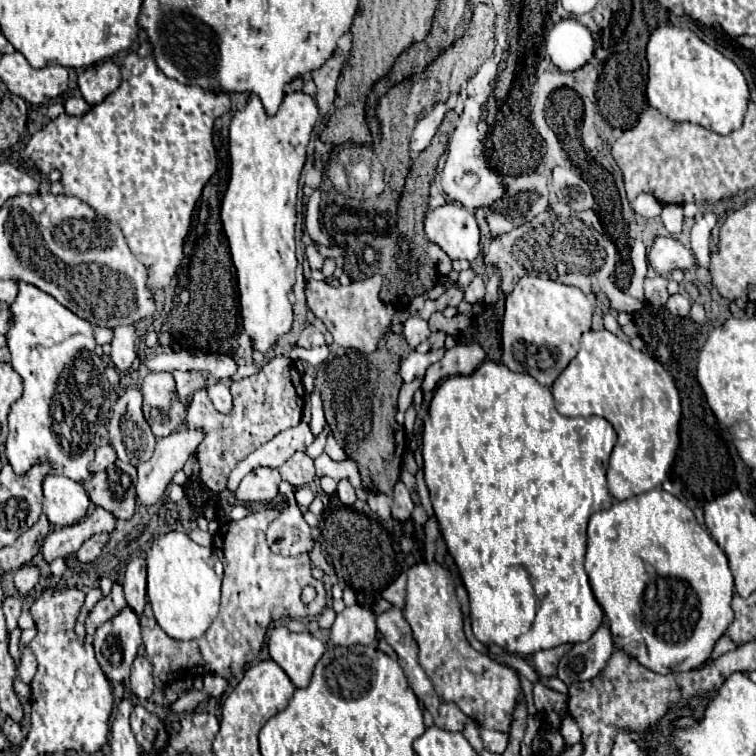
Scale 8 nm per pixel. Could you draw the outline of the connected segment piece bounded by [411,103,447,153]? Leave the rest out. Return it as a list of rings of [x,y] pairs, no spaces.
[[[437,103],[433,107],[433,111],[415,125],[415,131],[413,131],[413,137],[411,137],[411,151],[419,153],[431,143],[431,139],[433,139],[437,127],[441,125],[445,113],[447,113],[447,105],[445,103]]]

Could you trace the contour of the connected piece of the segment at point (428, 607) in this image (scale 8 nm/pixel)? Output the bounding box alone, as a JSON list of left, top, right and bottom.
[403,563,523,733]

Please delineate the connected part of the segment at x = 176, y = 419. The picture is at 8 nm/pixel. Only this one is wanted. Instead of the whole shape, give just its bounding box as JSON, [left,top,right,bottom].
[143,371,185,437]

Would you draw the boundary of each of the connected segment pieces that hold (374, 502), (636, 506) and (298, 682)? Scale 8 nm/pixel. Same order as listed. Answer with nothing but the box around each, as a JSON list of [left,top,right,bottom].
[[367,493,391,519],[585,489,733,675],[267,625,325,687]]

